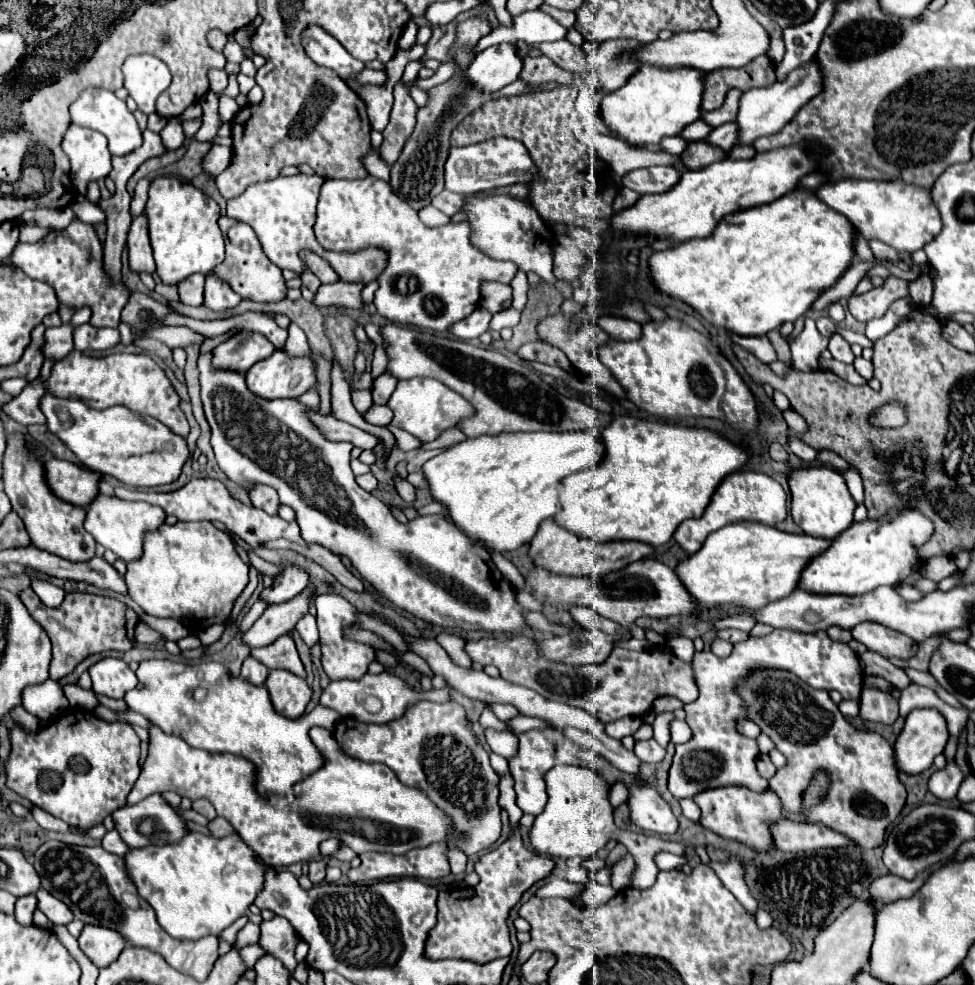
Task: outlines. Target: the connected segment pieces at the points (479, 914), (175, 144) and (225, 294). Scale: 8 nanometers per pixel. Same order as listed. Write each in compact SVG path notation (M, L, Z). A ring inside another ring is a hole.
M512 776L500 778L498 804L508 812L512 832L506 838L506 842L482 854L480 860L476 862L474 870L480 877L478 886L476 888L448 888L448 890L438 892L437 923L430 930L430 936L426 940L426 956L430 956L432 960L460 958L460 960L472 960L472 962L484 964L496 958L510 956L512 944L510 944L510 934L506 926L510 908L522 898L524 892L534 882L546 878L556 866L556 862L550 856L530 850L524 844L522 836L518 834L518 822L522 818L522 810L516 806L516 794L512 786L514 786Z
M172 118L168 120L168 124L164 126L164 130L160 132L162 140L164 140L164 146L168 146L168 150L176 150L184 144L184 132L182 132L182 124L180 120Z
M208 274L206 276L206 286L204 286L204 304L212 310L226 310L232 308L240 302L242 298L232 292L232 288L228 288L228 284L224 284L224 280L220 280L216 274Z

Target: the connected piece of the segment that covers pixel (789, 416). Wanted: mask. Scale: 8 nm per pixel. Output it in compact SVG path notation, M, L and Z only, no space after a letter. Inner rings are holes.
M788 408L788 410L784 410L782 412L782 416L784 416L784 420L786 420L786 424L794 430L794 432L798 432L798 434L802 434L804 430L808 430L808 424L806 424L806 420L798 414L798 412L794 412L792 408Z

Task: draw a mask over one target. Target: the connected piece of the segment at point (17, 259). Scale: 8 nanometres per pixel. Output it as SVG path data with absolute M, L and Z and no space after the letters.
M72 222L68 228L60 232L48 232L42 240L34 244L18 244L10 254L10 260L16 268L20 268L26 276L46 282L54 288L60 304L78 312L88 306L92 310L90 324L92 326L110 326L118 328L120 310L126 306L130 298L130 290L122 280L112 280L104 272L104 246L94 230L94 226L84 222Z

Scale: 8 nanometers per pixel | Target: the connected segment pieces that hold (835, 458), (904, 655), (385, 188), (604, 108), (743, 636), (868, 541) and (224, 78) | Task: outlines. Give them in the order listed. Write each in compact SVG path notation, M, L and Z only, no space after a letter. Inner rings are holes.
M822 450L822 452L818 452L816 462L818 462L818 464L832 466L832 468L836 468L836 470L840 470L840 472L846 472L846 470L850 468L850 464L848 464L846 460L842 460L836 452L830 452L830 450Z
M874 622L858 624L856 628L852 628L852 636L884 658L908 660L918 652L918 642L914 642L910 636L904 636Z
M366 176L362 180L326 180L320 188L318 200L318 218L316 218L316 238L326 250L334 252L360 252L364 248L380 248L388 252L388 264L384 272L376 278L378 290L374 306L378 314L386 316L392 322L410 324L418 328L428 328L434 332L444 332L456 320L470 316L480 306L480 286L482 282L502 282L510 284L516 274L516 264L504 260L492 260L476 248L470 240L470 224L450 222L438 228L428 228L420 222L414 208L400 200L388 182Z
M644 66L640 72L630 76L630 80L604 96L600 106L600 116L606 128L630 146L660 144L666 136L680 136L680 132L694 120L700 118L702 100L702 78L706 72L700 70L654 70Z
M724 629L718 630L716 632L717 637L722 638L723 640L729 641L732 644L746 640L749 637L749 634L738 629Z
M908 510L906 512L888 512L880 520L864 520L854 522L848 530L832 540L832 544L818 556L814 556L806 568L802 570L798 588L804 592L818 592L818 594L868 594L876 586L894 586L902 582L908 574L918 570L916 548L922 546L932 534L932 522Z
M212 68L212 70L208 72L208 80L210 80L210 90L216 92L216 94L220 94L220 92L228 86L228 74L226 74L224 68L222 68L222 70Z

